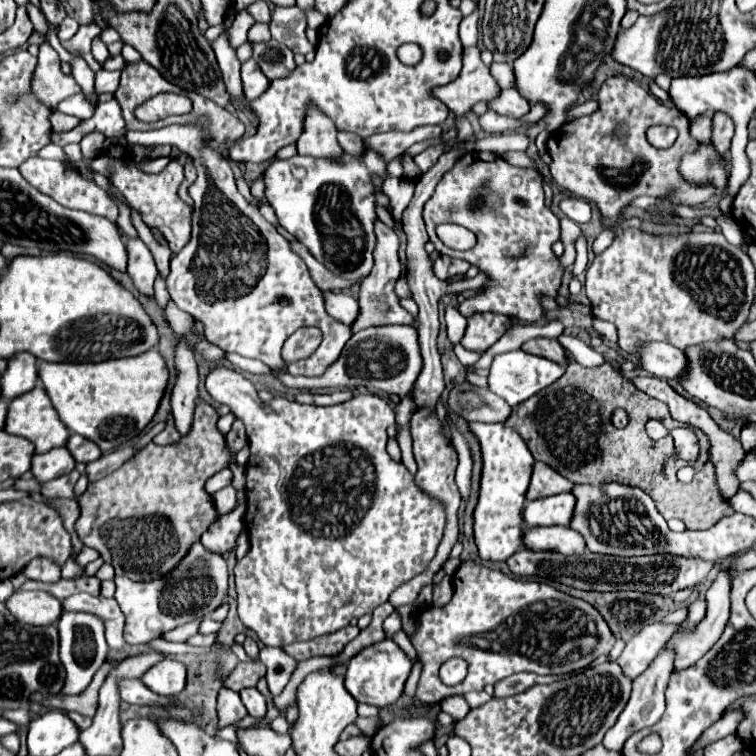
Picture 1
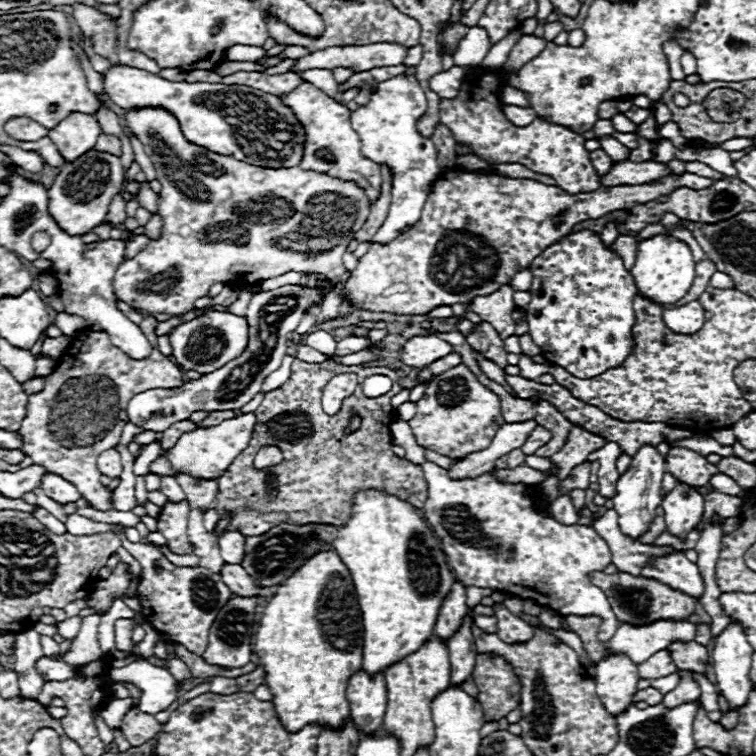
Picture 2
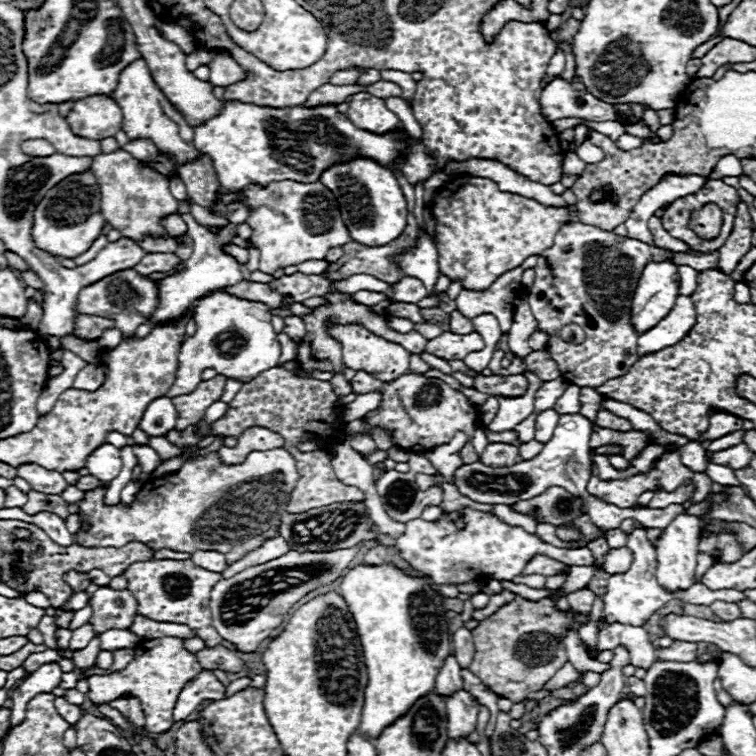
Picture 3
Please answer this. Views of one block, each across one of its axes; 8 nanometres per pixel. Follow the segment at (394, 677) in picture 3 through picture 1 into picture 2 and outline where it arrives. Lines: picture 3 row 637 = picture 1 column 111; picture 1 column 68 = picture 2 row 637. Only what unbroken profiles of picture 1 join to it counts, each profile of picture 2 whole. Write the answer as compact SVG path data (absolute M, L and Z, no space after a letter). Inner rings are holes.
M366 490L366 492L358 492L356 498L354 498L354 506L352 506L352 520L348 520L344 526L340 526L340 536L336 538L336 544L334 544L340 560L346 564L346 568L350 570L350 576L354 580L354 588L356 588L356 594L358 594L358 604L360 604L360 610L362 610L362 623L363 623L363 658L362 668L368 672L368 674L378 674L378 672L384 672L388 666L404 660L408 654L414 654L426 640L424 636L432 636L434 632L434 624L436 624L436 618L438 618L438 612L440 612L440 606L444 602L444 598L448 596L448 592L452 590L452 584L454 584L454 574L446 562L446 556L440 548L440 542L438 538L434 536L432 528L424 522L424 518L418 514L416 508L412 508L410 504L402 502L400 498L396 496L386 496L384 492L378 492L378 490Z

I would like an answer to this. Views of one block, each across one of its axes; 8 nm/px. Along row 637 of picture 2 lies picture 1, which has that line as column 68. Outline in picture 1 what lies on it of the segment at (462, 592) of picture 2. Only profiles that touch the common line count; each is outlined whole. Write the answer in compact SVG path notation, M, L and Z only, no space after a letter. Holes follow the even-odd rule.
M70 434L68 442L66 442L66 448L74 456L76 462L84 462L84 464L88 464L88 462L92 462L92 460L102 456L100 448L94 442L82 438L80 434Z

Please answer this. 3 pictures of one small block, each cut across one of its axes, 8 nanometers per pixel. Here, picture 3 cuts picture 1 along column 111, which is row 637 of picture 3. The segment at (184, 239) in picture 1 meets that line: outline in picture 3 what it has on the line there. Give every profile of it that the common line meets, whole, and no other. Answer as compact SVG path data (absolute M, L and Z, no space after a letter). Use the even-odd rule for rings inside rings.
M164 636L160 640L144 640L136 646L134 660L122 670L112 676L90 676L90 692L88 698L94 704L108 704L116 700L116 696L136 696L142 704L142 712L146 718L144 730L152 734L166 732L172 722L172 708L176 704L176 698L184 684L192 680L196 674L200 674L202 668L194 654L186 652L182 646L182 638Z

